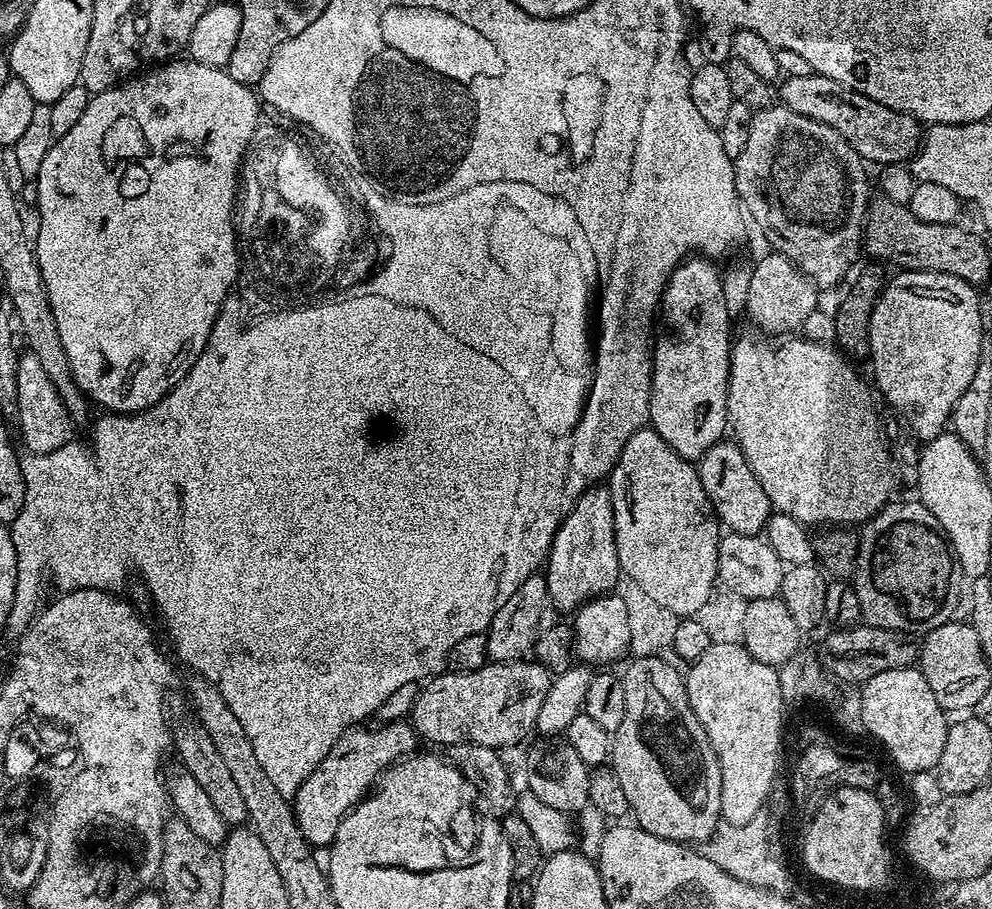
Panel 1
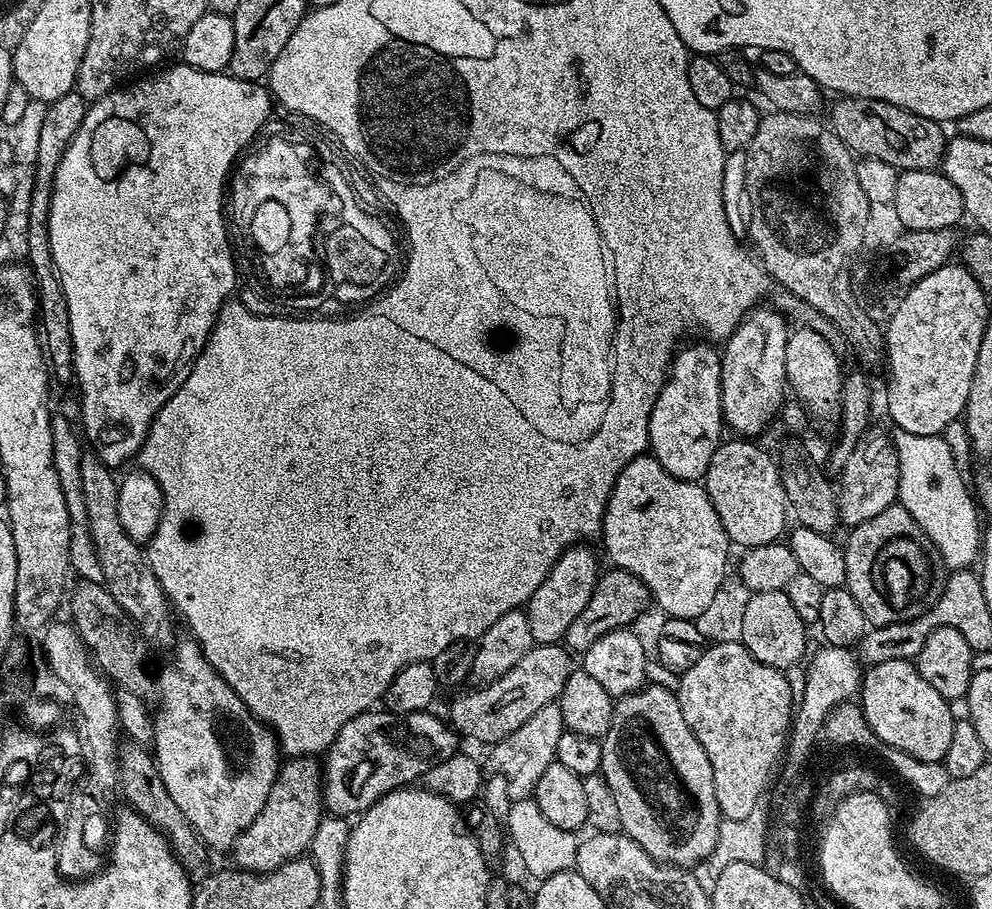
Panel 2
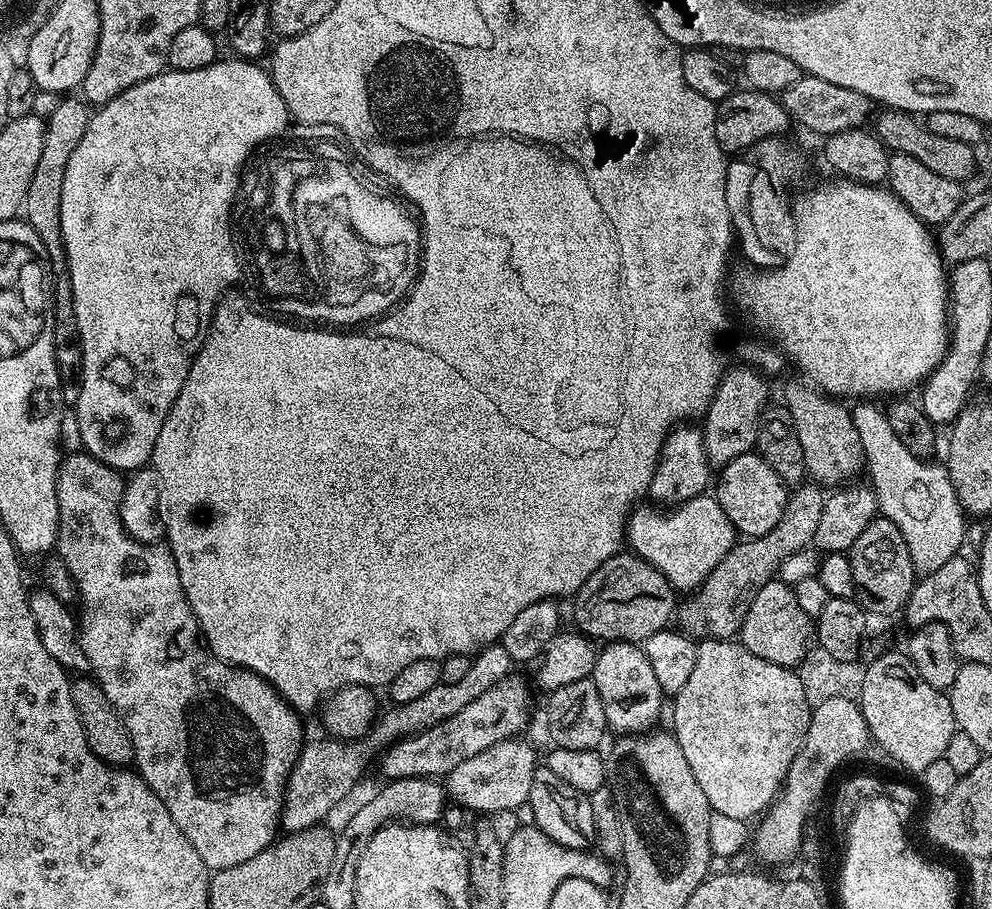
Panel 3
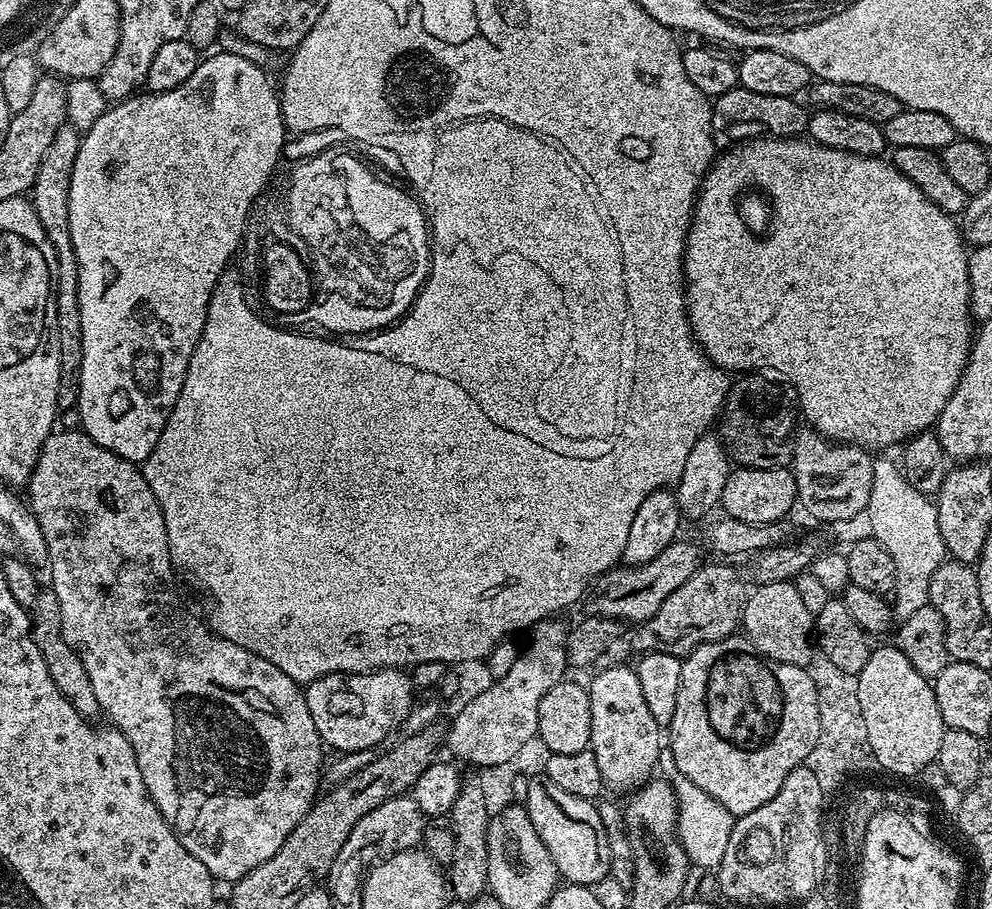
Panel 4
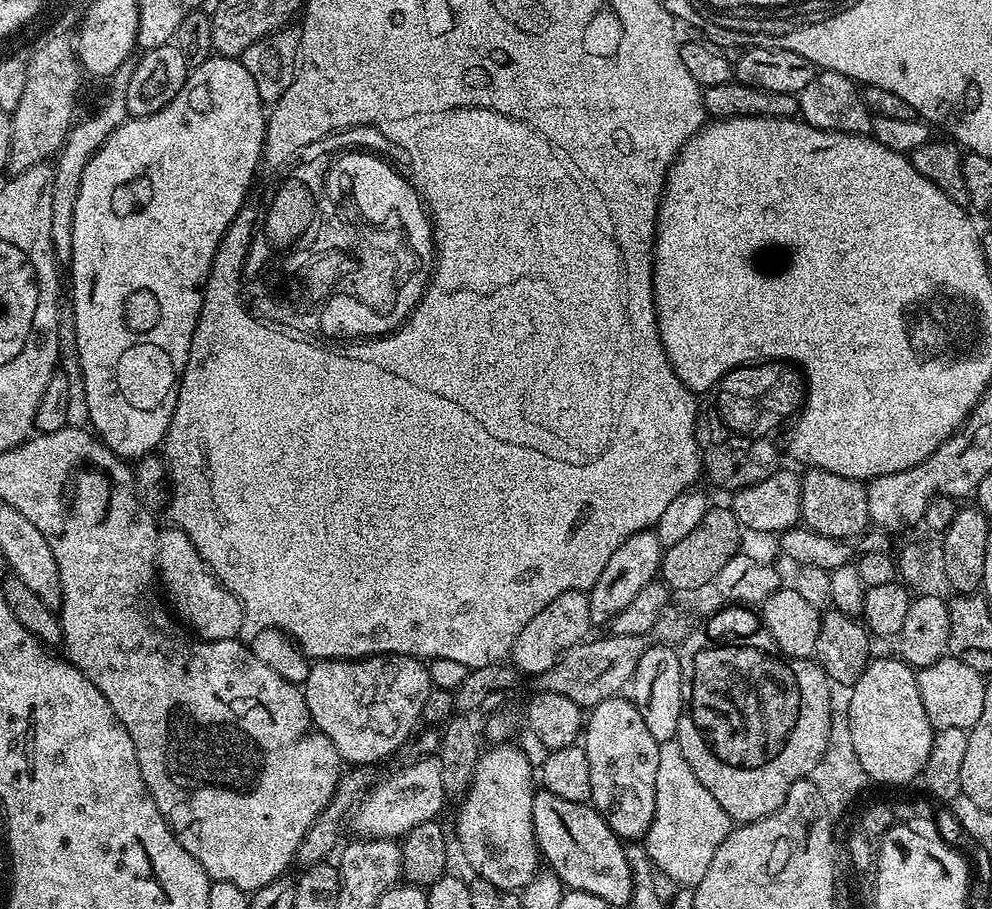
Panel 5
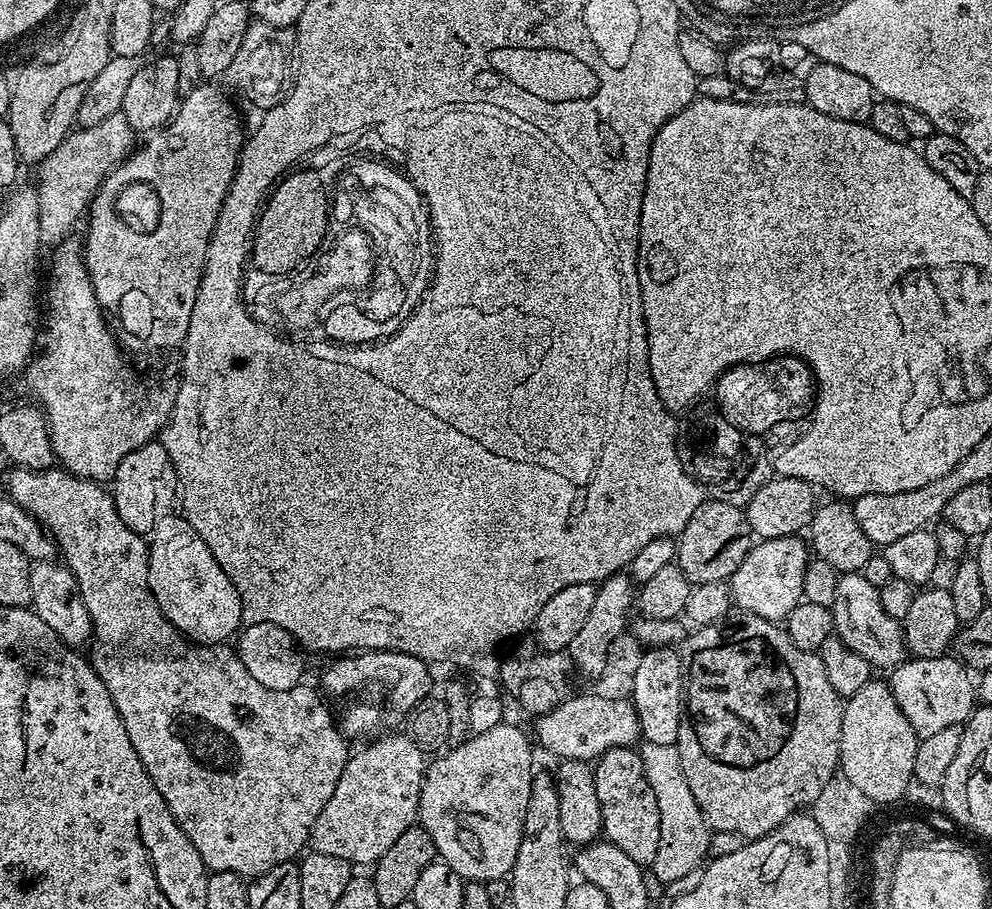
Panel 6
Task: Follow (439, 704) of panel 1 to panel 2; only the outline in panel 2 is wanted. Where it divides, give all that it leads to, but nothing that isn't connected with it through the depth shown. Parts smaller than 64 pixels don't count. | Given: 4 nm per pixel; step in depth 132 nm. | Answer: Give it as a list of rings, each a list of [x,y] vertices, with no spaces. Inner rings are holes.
[[[563,643],[536,644],[526,653],[502,678],[493,684],[473,687],[473,692],[460,696],[452,704],[447,719],[461,737],[469,736],[480,744],[491,746],[502,738],[514,734],[522,722],[526,722],[542,706],[559,701],[562,690],[566,686],[566,678],[574,670],[573,657]]]

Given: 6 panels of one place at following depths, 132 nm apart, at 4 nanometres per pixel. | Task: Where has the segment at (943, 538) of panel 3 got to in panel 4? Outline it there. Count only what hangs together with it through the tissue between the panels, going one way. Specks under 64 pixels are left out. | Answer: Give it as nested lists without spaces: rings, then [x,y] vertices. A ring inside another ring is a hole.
[[[873,459],[874,482],[870,490],[870,502],[866,509],[868,524],[872,527],[870,532],[871,539],[878,541],[890,554],[894,562],[894,586],[892,587],[890,603],[894,609],[894,616],[897,621],[910,618],[914,610],[922,610],[922,606],[928,603],[930,594],[930,578],[934,578],[934,570],[943,564],[946,559],[946,551],[942,540],[940,530],[938,530],[938,514],[933,497],[924,496],[914,486],[910,486],[908,479],[904,477],[901,465],[892,460]]]

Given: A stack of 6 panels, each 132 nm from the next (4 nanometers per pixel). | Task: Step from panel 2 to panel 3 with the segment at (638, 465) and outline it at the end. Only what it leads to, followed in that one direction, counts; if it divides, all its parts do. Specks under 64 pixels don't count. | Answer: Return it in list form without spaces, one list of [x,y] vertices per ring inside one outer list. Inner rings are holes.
[[[715,495],[690,498],[671,510],[660,506],[640,507],[633,507],[628,517],[627,547],[647,564],[657,568],[677,593],[688,594],[700,587],[738,540],[736,529],[732,527],[730,518],[726,518]]]

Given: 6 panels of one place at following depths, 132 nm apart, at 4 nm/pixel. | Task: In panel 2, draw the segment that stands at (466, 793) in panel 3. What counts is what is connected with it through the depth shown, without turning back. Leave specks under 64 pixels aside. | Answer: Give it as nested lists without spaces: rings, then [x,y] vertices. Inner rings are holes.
[[[553,702],[542,706],[538,714],[534,714],[514,734],[502,738],[496,744],[491,745],[488,756],[487,767],[497,772],[498,775],[504,776],[508,783],[508,792],[510,797],[517,800],[526,799],[535,793],[538,786],[538,778],[542,778],[542,773],[546,766],[556,763],[556,751],[558,750],[558,738],[566,731],[562,710],[559,703]]]

